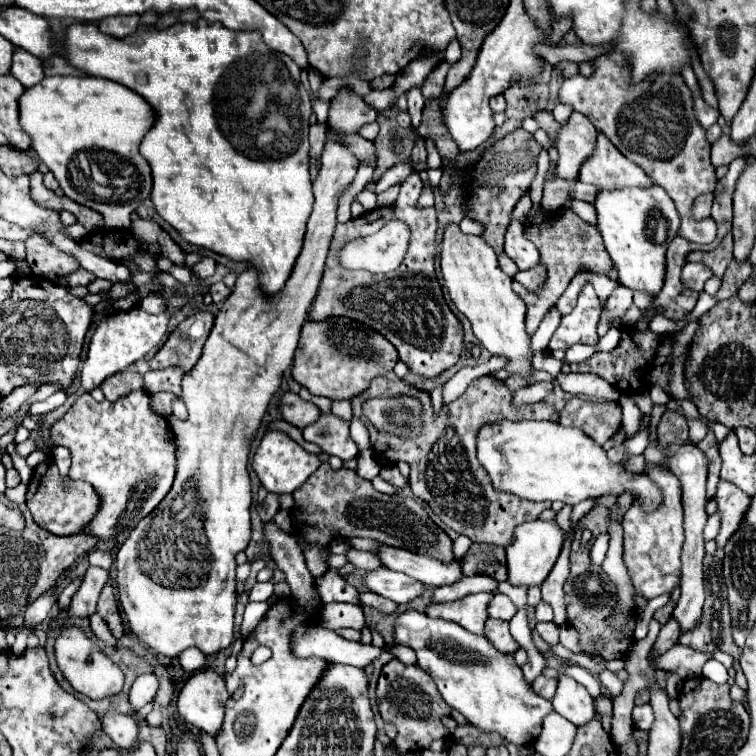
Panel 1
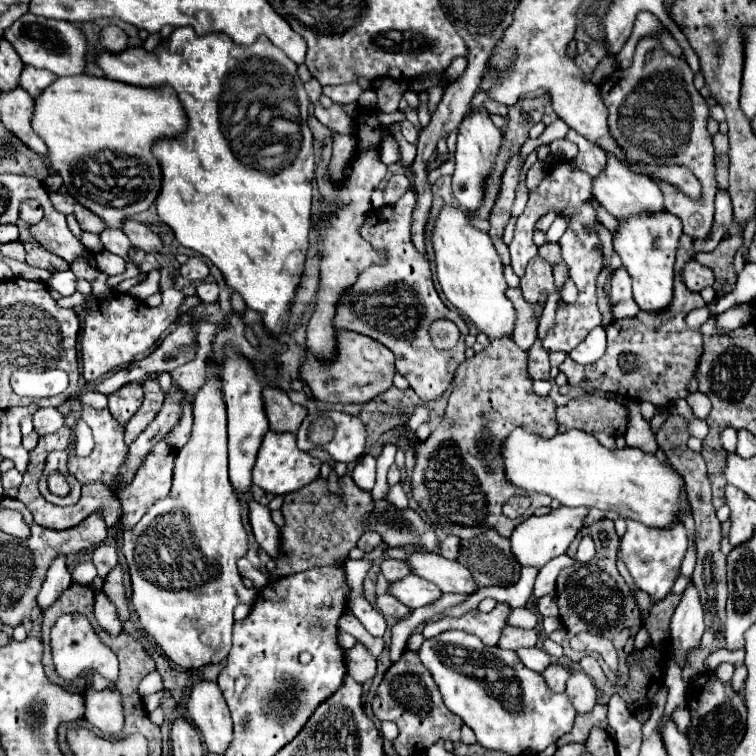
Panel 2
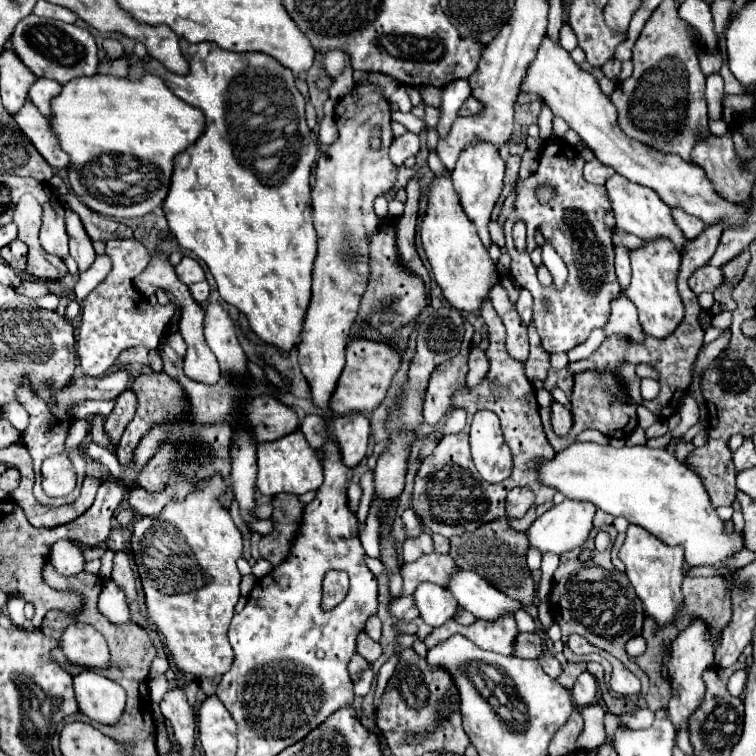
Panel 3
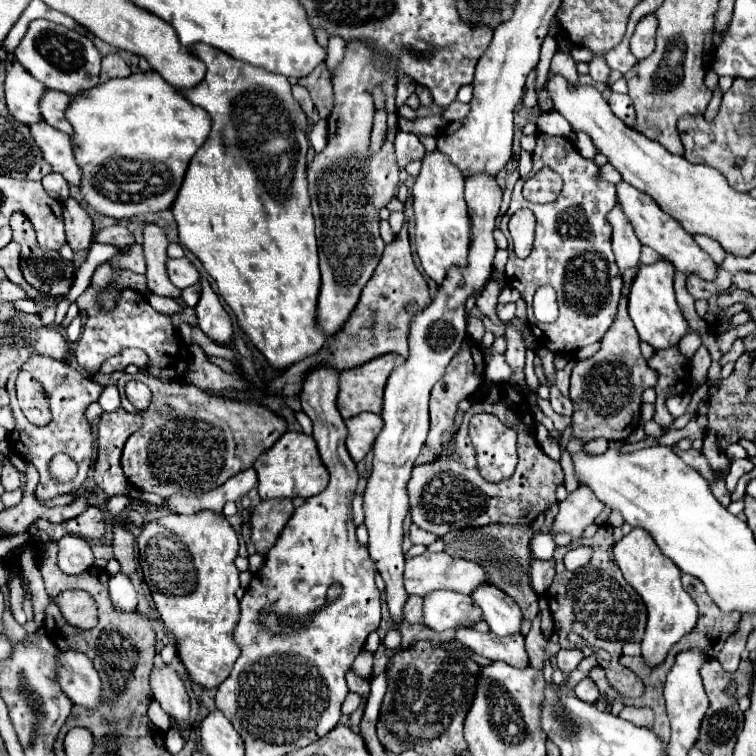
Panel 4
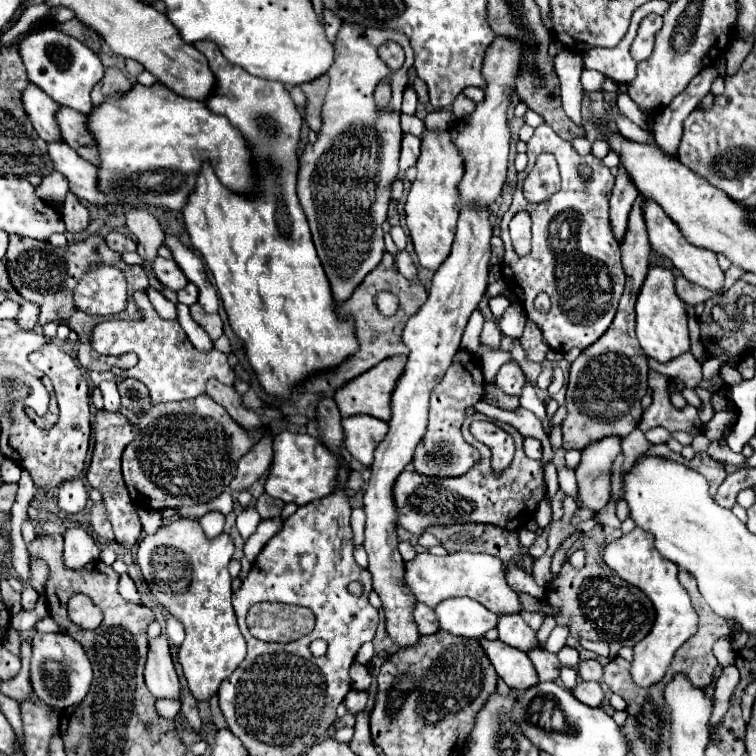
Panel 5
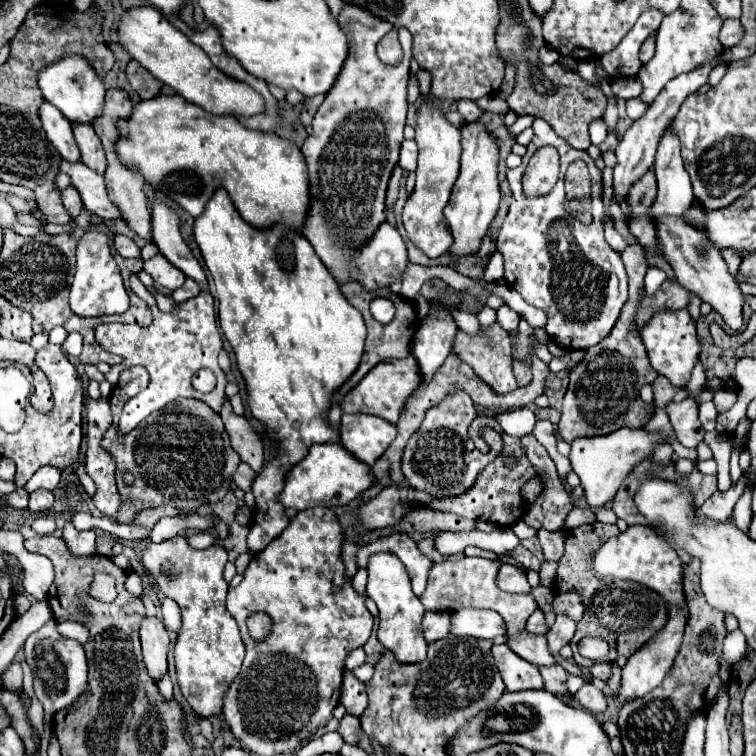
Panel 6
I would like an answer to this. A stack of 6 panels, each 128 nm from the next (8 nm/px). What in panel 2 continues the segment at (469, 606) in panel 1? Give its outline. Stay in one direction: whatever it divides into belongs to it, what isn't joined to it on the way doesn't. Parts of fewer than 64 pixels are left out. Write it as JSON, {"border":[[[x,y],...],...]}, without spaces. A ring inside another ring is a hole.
{"border":[[[496,604],[496,608],[490,614],[472,612],[462,618],[442,618],[438,622],[426,624],[422,634],[424,638],[436,638],[446,630],[464,630],[468,634],[478,636],[486,646],[496,646],[500,632],[508,626],[510,612],[512,610],[508,604]]]}

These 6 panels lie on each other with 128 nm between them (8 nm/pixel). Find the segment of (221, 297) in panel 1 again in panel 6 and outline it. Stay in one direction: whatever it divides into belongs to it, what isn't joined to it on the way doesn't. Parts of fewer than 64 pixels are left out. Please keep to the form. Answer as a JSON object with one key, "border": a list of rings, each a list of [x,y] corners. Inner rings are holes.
{"border":[[[186,278],[186,284],[176,288],[172,292],[172,298],[174,298],[174,302],[184,302],[184,300],[190,300],[190,298],[198,296],[198,292],[200,292],[200,286],[192,278]]]}

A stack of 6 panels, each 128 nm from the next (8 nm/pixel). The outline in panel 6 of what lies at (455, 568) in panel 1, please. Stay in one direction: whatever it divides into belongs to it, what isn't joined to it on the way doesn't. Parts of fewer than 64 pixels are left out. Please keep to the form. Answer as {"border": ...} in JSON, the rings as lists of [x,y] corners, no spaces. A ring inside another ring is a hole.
{"border":[[[524,630],[520,636],[510,638],[506,644],[520,658],[528,660],[534,666],[554,666],[554,664],[558,664],[556,658],[554,658],[554,654],[550,652],[550,648],[546,644],[546,638],[540,636],[540,634],[530,634],[530,632]]]}

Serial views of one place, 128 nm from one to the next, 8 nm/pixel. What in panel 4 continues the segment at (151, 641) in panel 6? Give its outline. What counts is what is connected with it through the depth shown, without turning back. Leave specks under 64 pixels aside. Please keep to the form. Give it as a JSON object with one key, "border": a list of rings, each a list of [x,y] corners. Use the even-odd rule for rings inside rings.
{"border":[[[164,664],[162,668],[152,668],[150,688],[152,688],[154,700],[160,702],[160,706],[178,722],[178,726],[190,728],[190,722],[188,722],[190,700],[188,700],[184,682],[180,680],[180,676],[170,664]]]}

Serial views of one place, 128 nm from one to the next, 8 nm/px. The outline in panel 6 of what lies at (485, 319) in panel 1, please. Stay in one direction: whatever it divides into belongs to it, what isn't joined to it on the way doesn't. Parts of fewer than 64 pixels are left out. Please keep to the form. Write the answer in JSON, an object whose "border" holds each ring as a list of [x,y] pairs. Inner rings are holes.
{"border":[[[424,98],[420,108],[416,110],[416,144],[418,144],[418,168],[416,168],[416,188],[410,200],[404,206],[402,220],[408,238],[428,256],[438,258],[452,246],[452,234],[444,226],[444,206],[448,204],[452,186],[460,172],[460,128],[452,126],[442,108],[434,106],[432,98]]]}

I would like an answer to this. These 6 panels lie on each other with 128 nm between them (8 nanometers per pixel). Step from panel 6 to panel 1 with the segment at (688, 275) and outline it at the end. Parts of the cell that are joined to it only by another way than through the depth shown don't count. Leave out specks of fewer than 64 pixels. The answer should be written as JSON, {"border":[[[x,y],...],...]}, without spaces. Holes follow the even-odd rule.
{"border":[[[600,132],[596,142],[596,156],[584,162],[578,180],[594,184],[596,188],[602,190],[618,190],[626,186],[640,186],[640,188],[652,186],[652,180],[642,172],[642,168],[632,164],[620,152],[616,152],[616,148],[612,148],[612,142],[606,140],[606,136],[600,136]]]}

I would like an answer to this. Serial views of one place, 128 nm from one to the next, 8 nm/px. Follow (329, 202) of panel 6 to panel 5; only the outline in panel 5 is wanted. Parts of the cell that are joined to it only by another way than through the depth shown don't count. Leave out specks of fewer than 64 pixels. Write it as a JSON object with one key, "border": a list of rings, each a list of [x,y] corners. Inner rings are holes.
{"border":[[[342,22],[334,46],[336,60],[328,72],[330,88],[322,104],[322,128],[316,142],[306,144],[300,156],[298,198],[308,218],[318,258],[340,304],[380,264],[386,250],[382,222],[388,214],[390,186],[398,174],[400,142],[404,136],[400,128],[400,104],[408,86],[408,70],[414,64],[414,52],[404,32],[348,22]],[[386,40],[402,44],[406,52],[406,62],[396,72],[378,56],[378,48]],[[382,80],[390,80],[392,98],[388,106],[378,108],[374,104],[374,88]]]}

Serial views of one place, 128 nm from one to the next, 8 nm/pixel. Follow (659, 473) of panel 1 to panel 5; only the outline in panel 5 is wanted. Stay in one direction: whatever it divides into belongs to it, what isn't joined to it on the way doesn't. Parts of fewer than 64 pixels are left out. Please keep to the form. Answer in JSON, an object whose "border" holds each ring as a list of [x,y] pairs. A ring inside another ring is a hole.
{"border":[[[634,528],[630,534],[624,534],[622,538],[610,542],[604,548],[604,564],[628,584],[640,588],[654,602],[656,624],[652,626],[652,632],[634,646],[634,660],[630,668],[634,684],[648,688],[664,678],[666,668],[674,658],[674,652],[696,632],[698,614],[690,604],[688,592],[678,582],[678,566],[662,558],[660,552],[656,552],[652,534],[644,532],[642,528]]]}

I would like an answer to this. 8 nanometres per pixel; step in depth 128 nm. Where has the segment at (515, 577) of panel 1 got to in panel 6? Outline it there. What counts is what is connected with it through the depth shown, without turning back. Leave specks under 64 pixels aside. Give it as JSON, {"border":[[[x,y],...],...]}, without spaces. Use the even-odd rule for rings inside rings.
{"border":[[[620,428],[606,436],[594,436],[594,438],[578,438],[570,442],[570,462],[572,470],[578,474],[584,496],[590,508],[602,508],[608,500],[614,498],[616,490],[622,486],[624,478],[646,458],[654,454],[654,448],[658,444],[668,442],[668,438],[662,432],[648,432],[646,428]]]}

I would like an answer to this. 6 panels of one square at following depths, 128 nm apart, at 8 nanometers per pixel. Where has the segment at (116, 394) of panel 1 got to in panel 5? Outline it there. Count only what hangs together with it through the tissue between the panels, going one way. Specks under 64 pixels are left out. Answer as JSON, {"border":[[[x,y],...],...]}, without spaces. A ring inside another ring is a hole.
{"border":[[[96,410],[96,414],[94,414],[94,452],[92,452],[92,462],[86,470],[86,478],[88,478],[90,486],[100,490],[100,494],[102,494],[102,500],[104,500],[104,506],[108,512],[108,520],[114,526],[116,542],[128,550],[134,548],[134,544],[138,542],[140,532],[142,532],[138,508],[136,508],[136,504],[132,504],[132,500],[128,496],[124,496],[124,480],[122,480],[122,470],[120,470],[122,452],[124,452],[126,444],[132,442],[134,436],[136,436],[136,426],[130,426],[122,414],[108,412],[108,410]]]}

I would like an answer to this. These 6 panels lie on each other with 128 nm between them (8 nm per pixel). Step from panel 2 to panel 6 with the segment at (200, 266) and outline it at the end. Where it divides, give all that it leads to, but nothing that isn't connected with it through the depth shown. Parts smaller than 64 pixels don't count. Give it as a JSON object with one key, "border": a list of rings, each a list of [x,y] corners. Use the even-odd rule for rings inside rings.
{"border":[[[156,254],[152,260],[144,262],[144,270],[154,278],[154,284],[164,286],[168,290],[176,290],[184,284],[186,276],[174,264],[170,264],[162,254]]]}

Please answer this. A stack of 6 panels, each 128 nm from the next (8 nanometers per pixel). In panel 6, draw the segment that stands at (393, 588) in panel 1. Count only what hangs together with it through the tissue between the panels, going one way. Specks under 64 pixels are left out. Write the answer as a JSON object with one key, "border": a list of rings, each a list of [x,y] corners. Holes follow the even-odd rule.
{"border":[[[462,608],[462,612],[452,612],[452,634],[472,636],[492,640],[506,634],[506,624],[498,612],[492,610],[472,610]]]}

